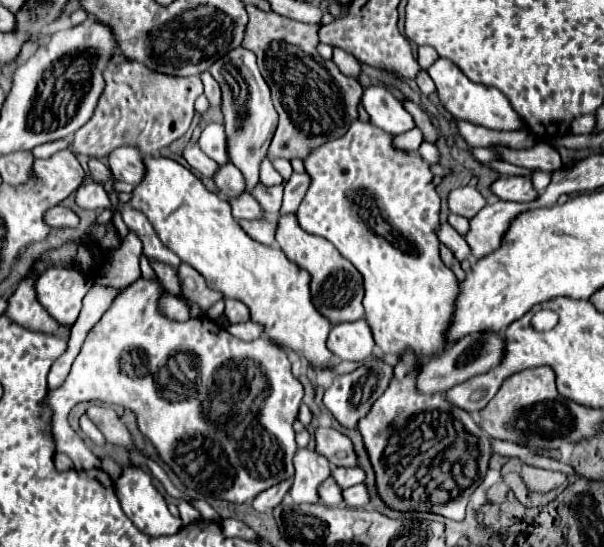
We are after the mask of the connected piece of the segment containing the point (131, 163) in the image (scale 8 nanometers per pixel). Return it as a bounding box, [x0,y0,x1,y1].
[110,146,146,184]

